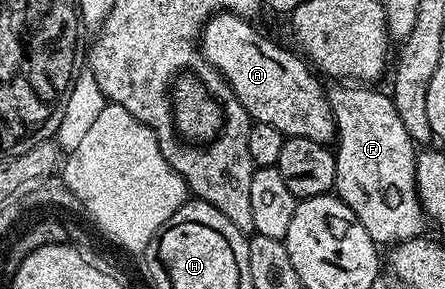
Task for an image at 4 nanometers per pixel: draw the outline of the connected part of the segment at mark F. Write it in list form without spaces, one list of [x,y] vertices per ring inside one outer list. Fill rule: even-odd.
[[[337,83],[334,86],[334,89],[328,90],[328,94],[333,118],[337,120],[337,166],[333,180],[336,197],[351,207],[357,221],[363,224],[364,230],[378,246],[387,247],[422,236],[429,223],[417,197],[418,150],[415,142],[409,138],[407,127],[403,127],[403,119],[399,119],[399,111],[395,111],[392,96],[388,92],[380,93],[377,87],[358,87],[353,83]]]

